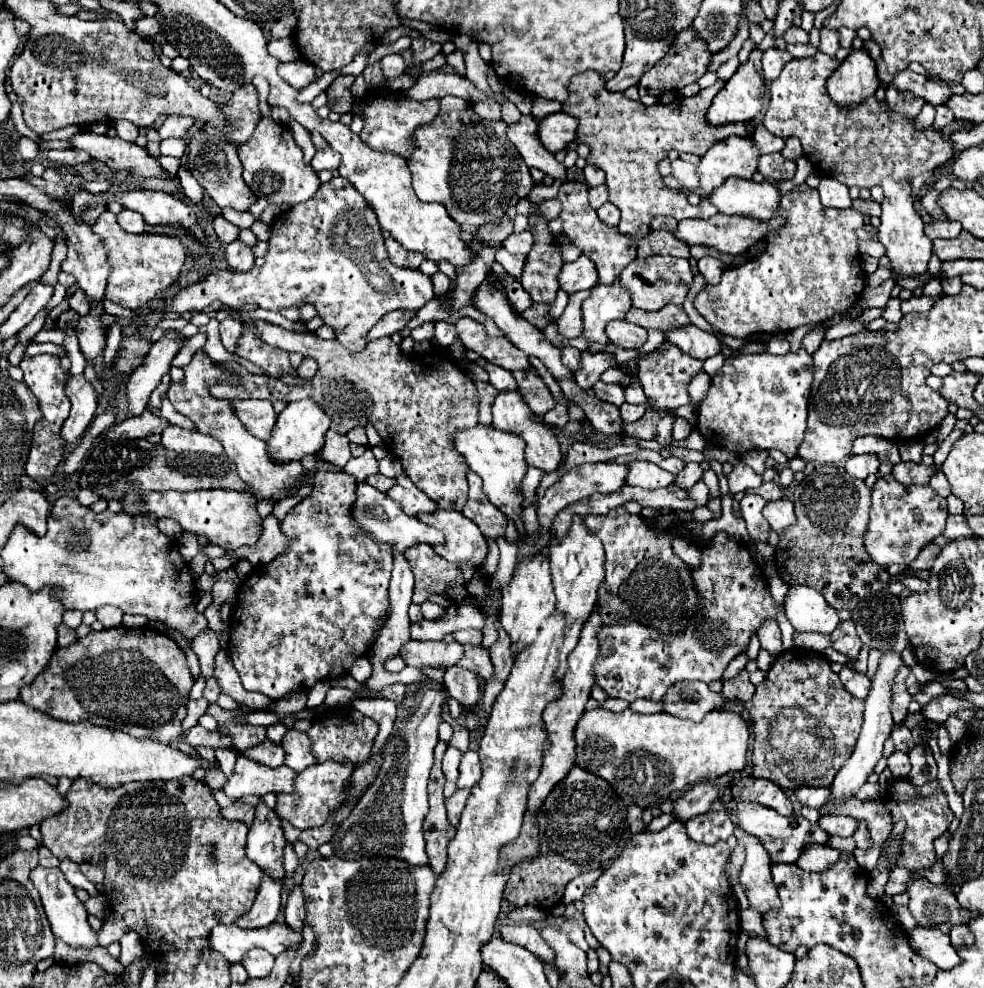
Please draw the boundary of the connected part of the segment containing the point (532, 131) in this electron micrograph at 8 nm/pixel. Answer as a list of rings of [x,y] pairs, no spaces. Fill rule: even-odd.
[[[520,116],[516,124],[508,126],[506,136],[516,146],[516,150],[522,154],[524,162],[530,168],[534,166],[544,174],[550,174],[552,178],[562,178],[566,174],[566,168],[560,162],[556,162],[552,152],[544,150],[544,146],[536,136],[536,130],[538,130],[538,124],[532,116]]]

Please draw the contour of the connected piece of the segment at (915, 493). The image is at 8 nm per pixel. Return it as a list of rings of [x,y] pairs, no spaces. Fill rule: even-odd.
[[[892,474],[878,476],[872,488],[870,522],[864,536],[864,548],[872,562],[886,568],[890,564],[910,566],[920,550],[942,534],[948,518],[948,506],[930,486],[904,486]]]

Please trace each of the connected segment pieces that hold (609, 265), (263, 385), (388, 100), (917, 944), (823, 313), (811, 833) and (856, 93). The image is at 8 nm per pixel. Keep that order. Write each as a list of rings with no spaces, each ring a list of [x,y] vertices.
[[[564,182],[560,186],[560,192],[558,192],[558,200],[562,202],[562,212],[560,212],[560,218],[562,218],[562,234],[566,234],[574,246],[580,248],[580,252],[588,258],[592,258],[592,262],[596,264],[598,268],[598,274],[600,274],[600,284],[612,284],[620,272],[636,258],[636,246],[634,244],[628,244],[628,238],[624,234],[618,232],[618,228],[612,228],[612,226],[606,226],[596,210],[588,204],[588,188],[586,184],[580,184],[580,182]]]
[[[240,318],[244,326],[248,326],[260,340],[264,340],[270,346],[282,348],[286,352],[298,352],[302,356],[314,358],[318,362],[318,372],[314,378],[310,378],[306,384],[300,386],[286,386],[284,382],[268,376],[254,376],[250,374],[244,366],[238,362],[224,362],[220,366],[228,368],[228,372],[236,372],[240,376],[240,384],[214,384],[210,388],[212,396],[216,398],[264,398],[270,402],[284,400],[284,402],[294,402],[302,398],[314,398],[320,408],[324,408],[332,416],[330,430],[346,434],[350,428],[356,426],[366,426],[368,422],[376,428],[388,450],[402,462],[402,468],[406,476],[426,492],[428,498],[432,498],[440,508],[444,510],[462,510],[466,500],[468,500],[468,482],[466,482],[466,470],[468,464],[460,452],[456,452],[452,432],[456,428],[472,428],[478,424],[478,392],[470,376],[454,362],[448,358],[448,354],[432,352],[424,356],[406,356],[400,348],[400,344],[394,344],[390,336],[372,340],[368,342],[366,350],[360,354],[348,352],[338,340],[322,340],[314,332],[308,330],[288,330],[278,324],[270,324],[264,320],[256,318]]]
[[[338,76],[328,88],[326,88],[326,96],[328,102],[332,102],[332,112],[336,114],[352,114],[352,116],[360,116],[364,118],[364,128],[362,128],[362,140],[376,150],[390,150],[396,152],[400,156],[410,156],[414,150],[414,130],[430,124],[436,114],[440,112],[440,104],[436,98],[432,100],[412,100],[406,94],[396,94],[396,92],[388,92],[388,90],[370,90],[368,94],[376,94],[376,96],[360,96],[360,98],[352,98],[352,88],[354,84],[354,76]]]
[[[916,928],[908,932],[912,948],[934,962],[940,970],[948,970],[954,964],[960,964],[960,956],[956,948],[950,944],[948,934],[942,934],[936,928]]]
[[[800,184],[782,196],[776,214],[786,216],[788,222],[782,230],[768,236],[766,252],[746,264],[726,268],[722,282],[718,286],[704,286],[694,300],[694,308],[706,318],[706,322],[726,336],[748,338],[752,334],[778,334],[810,322],[828,322],[834,314],[856,306],[864,290],[862,268],[858,262],[858,236],[854,234],[854,230],[864,224],[858,210],[824,208],[820,204],[818,190],[810,188],[808,184]]]
[[[728,802],[728,808],[732,810],[732,814],[738,816],[742,828],[756,836],[760,840],[760,844],[768,850],[772,864],[794,864],[800,858],[800,852],[804,852],[804,848],[808,844],[828,844],[830,836],[828,832],[824,832],[818,824],[808,822],[802,814],[792,814],[792,816],[780,816],[776,810],[772,808],[764,808],[758,804],[744,804],[744,802]]]
[[[852,48],[838,70],[828,78],[828,94],[836,104],[850,106],[872,96],[880,86],[876,76],[876,64],[870,58],[868,50]]]

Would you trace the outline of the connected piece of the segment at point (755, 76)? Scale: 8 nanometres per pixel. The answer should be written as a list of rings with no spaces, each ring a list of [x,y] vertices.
[[[752,50],[746,64],[740,64],[734,76],[724,84],[708,108],[710,124],[748,122],[762,108],[764,78],[762,78],[762,52]]]

